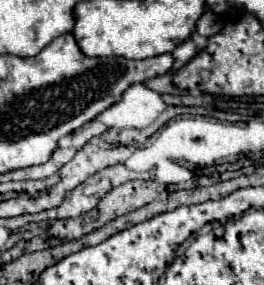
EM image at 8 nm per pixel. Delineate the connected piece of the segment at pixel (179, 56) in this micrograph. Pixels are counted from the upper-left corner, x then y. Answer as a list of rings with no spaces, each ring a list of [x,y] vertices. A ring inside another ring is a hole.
[[[184,41],[182,45],[178,45],[178,49],[172,51],[172,57],[174,57],[176,61],[186,63],[186,61],[190,61],[190,57],[194,57],[194,53],[198,53],[196,45],[194,45],[192,41]]]

